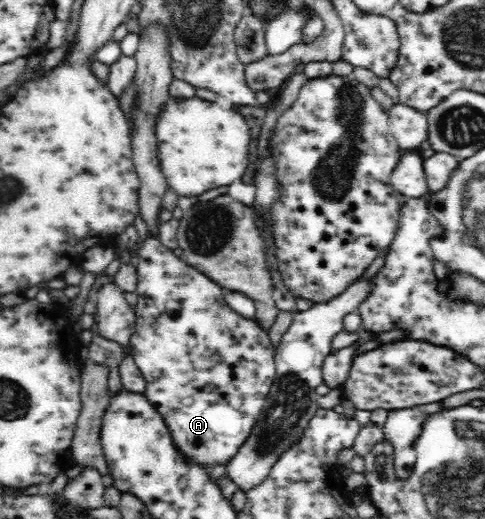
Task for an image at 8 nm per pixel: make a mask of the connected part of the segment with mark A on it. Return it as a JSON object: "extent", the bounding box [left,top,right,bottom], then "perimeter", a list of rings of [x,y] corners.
{"extent":[129,235,276,467],"perimeter":[[[149,235],[142,247],[139,247],[137,255],[135,264],[137,268],[136,293],[138,293],[139,298],[138,305],[134,306],[133,309],[138,321],[136,321],[134,332],[129,339],[129,349],[135,365],[146,381],[146,388],[142,395],[147,399],[152,399],[152,403],[156,403],[156,407],[160,407],[160,411],[164,411],[164,421],[169,428],[169,433],[176,435],[176,439],[180,439],[180,443],[184,443],[184,451],[188,451],[188,455],[200,455],[200,459],[204,459],[204,463],[208,463],[208,467],[225,466],[248,440],[252,430],[261,419],[266,398],[276,380],[275,346],[272,345],[270,337],[266,335],[266,330],[262,329],[262,326],[258,327],[258,321],[245,319],[244,316],[240,317],[240,314],[227,305],[226,300],[224,300],[223,287],[218,284],[214,285],[208,277],[196,268],[184,263],[184,260],[180,261],[178,257],[170,257],[170,250],[166,249],[158,238],[152,238],[152,235]]]}

